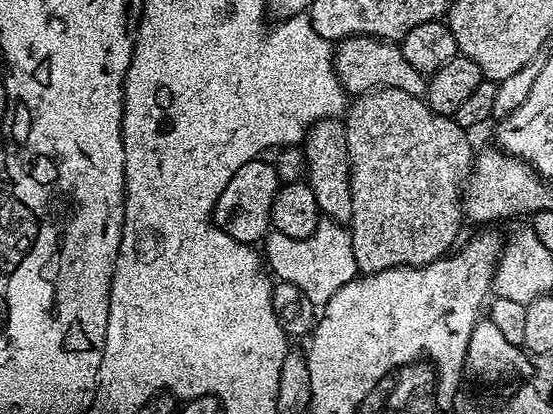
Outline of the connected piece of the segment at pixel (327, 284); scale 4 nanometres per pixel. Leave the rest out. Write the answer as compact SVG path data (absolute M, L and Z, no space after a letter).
M329 219L321 221L316 231L304 240L291 239L288 235L271 230L266 234L262 247L275 278L296 284L316 307L329 302L332 295L354 280L358 273L349 230Z

